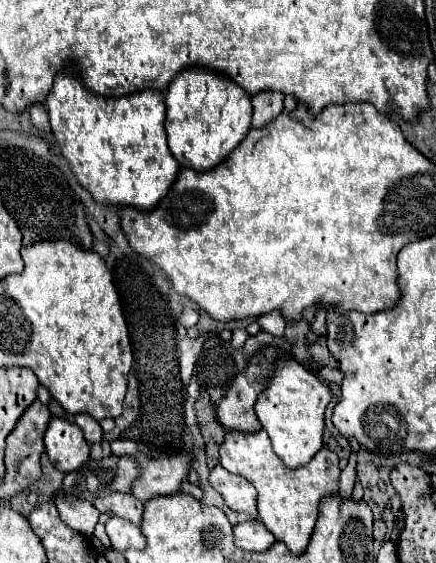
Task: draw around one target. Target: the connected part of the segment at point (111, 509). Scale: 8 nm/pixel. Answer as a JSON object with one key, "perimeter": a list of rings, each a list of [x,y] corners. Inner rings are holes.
{"perimeter":[[[115,492],[113,496],[105,496],[93,502],[95,508],[99,512],[107,512],[111,516],[121,516],[125,520],[131,520],[135,526],[141,524],[141,516],[143,516],[143,502],[137,500],[131,494],[121,494]]]}

